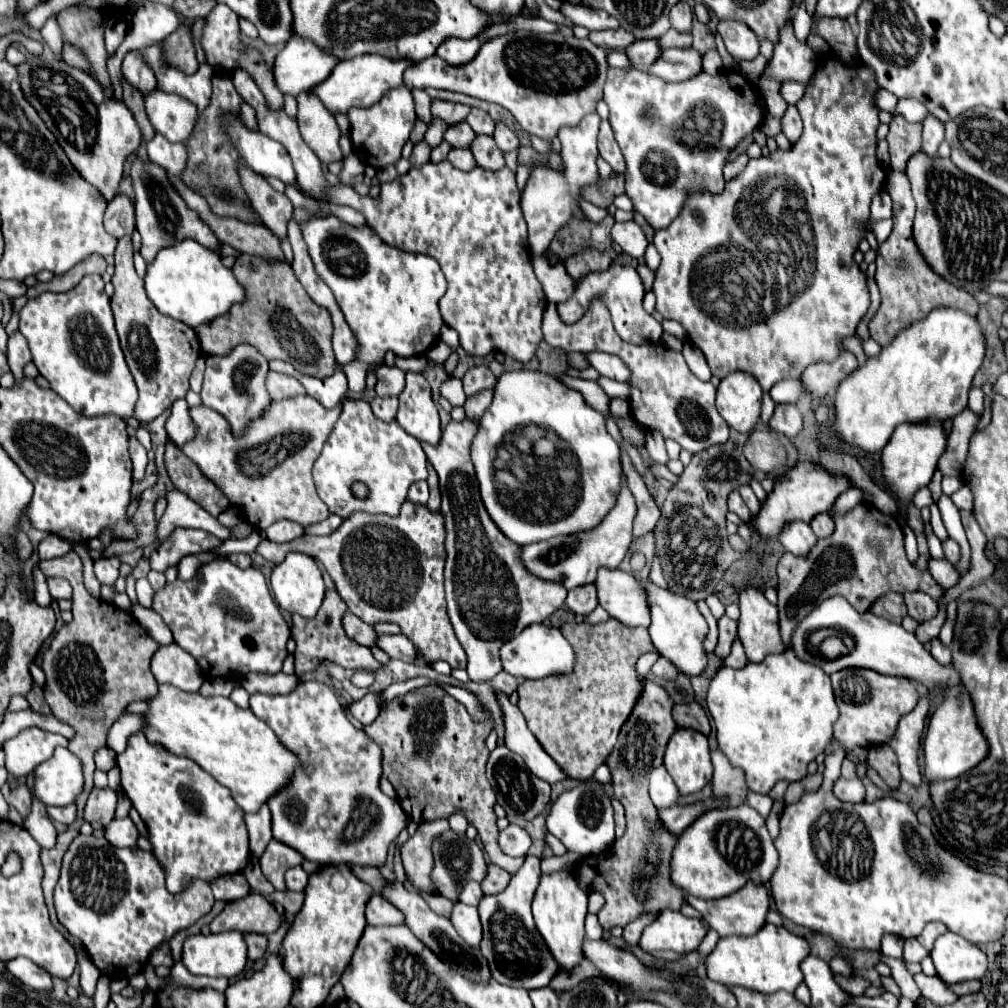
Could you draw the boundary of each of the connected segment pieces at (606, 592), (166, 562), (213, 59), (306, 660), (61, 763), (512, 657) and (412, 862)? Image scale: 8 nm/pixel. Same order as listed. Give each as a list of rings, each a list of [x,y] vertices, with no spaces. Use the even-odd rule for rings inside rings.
[[[600,570],[596,576],[598,604],[626,626],[648,626],[650,612],[646,604],[646,590],[640,582],[622,570]]]
[[[176,528],[162,544],[158,544],[150,554],[150,568],[158,572],[166,572],[176,566],[182,556],[210,552],[222,546],[222,540],[204,532],[204,530],[188,530]]]
[[[216,4],[216,8],[210,12],[210,16],[206,18],[206,26],[204,26],[204,38],[202,38],[202,46],[206,50],[206,56],[208,56],[208,64],[214,66],[214,68],[226,68],[226,70],[232,70],[234,66],[242,66],[250,72],[250,76],[254,78],[254,82],[260,86],[266,102],[268,102],[268,108],[272,110],[282,110],[284,108],[284,96],[282,92],[276,88],[274,84],[274,76],[272,76],[272,70],[264,64],[262,56],[258,50],[248,50],[240,44],[240,28],[238,28],[238,16],[224,4]]]
[[[328,590],[324,596],[324,602],[318,610],[318,614],[314,618],[300,618],[300,614],[292,614],[292,638],[296,640],[296,652],[294,652],[294,660],[296,660],[296,676],[314,670],[316,664],[320,660],[330,660],[334,664],[340,664],[342,668],[350,668],[350,670],[370,670],[376,672],[378,668],[382,668],[382,664],[374,658],[372,650],[366,646],[360,646],[358,642],[354,642],[352,638],[346,636],[344,632],[344,624],[342,618],[348,612],[346,602],[340,598],[340,594],[336,590]]]
[[[56,748],[52,758],[36,766],[34,774],[34,794],[48,806],[74,804],[80,790],[84,790],[80,760],[68,748]]]
[[[532,624],[524,628],[522,634],[508,640],[500,648],[500,658],[502,658],[504,670],[518,678],[544,678],[552,674],[570,674],[576,662],[576,654],[570,642],[560,632],[560,628],[552,628],[544,624]]]
[[[436,820],[430,824],[422,824],[422,826],[418,826],[416,834],[400,850],[408,882],[416,890],[422,890],[426,894],[438,894],[438,890],[430,878],[432,866],[434,866],[432,842],[434,842],[434,838],[444,834],[444,830],[448,830],[448,820]]]

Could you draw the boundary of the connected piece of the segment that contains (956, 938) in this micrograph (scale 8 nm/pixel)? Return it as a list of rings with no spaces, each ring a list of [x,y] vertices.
[[[946,932],[934,942],[930,958],[934,960],[938,976],[950,984],[982,978],[988,970],[986,954],[954,932]]]

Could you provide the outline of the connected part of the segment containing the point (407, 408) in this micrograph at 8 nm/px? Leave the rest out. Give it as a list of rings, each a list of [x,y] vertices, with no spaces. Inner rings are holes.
[[[406,372],[406,388],[398,396],[400,408],[396,422],[416,440],[426,444],[440,444],[442,428],[438,410],[432,402],[432,392],[420,372]]]

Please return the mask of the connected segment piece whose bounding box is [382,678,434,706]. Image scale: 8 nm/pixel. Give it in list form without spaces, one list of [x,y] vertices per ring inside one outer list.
[[[412,678],[412,680],[406,680],[406,682],[400,682],[400,684],[390,684],[388,688],[386,688],[386,692],[384,692],[384,702],[382,702],[382,706],[386,704],[386,702],[390,702],[392,698],[396,698],[396,696],[402,696],[402,694],[406,694],[406,692],[410,692],[410,690],[414,690],[414,688],[420,688],[420,686],[426,686],[426,684],[432,684],[434,680],[428,680],[428,678]]]

